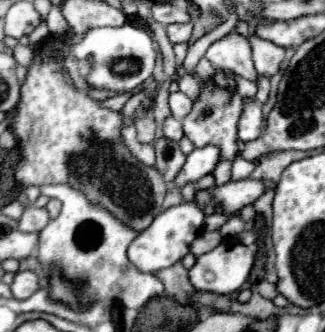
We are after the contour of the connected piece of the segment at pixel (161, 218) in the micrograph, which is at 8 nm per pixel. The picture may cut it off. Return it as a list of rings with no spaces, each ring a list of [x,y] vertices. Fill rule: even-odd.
[[[180,203],[176,207],[170,207],[168,211],[162,211],[148,229],[136,235],[132,245],[128,247],[128,259],[144,273],[156,273],[160,269],[172,267],[178,263],[186,253],[194,237],[202,231],[204,211],[196,207],[196,203]]]

